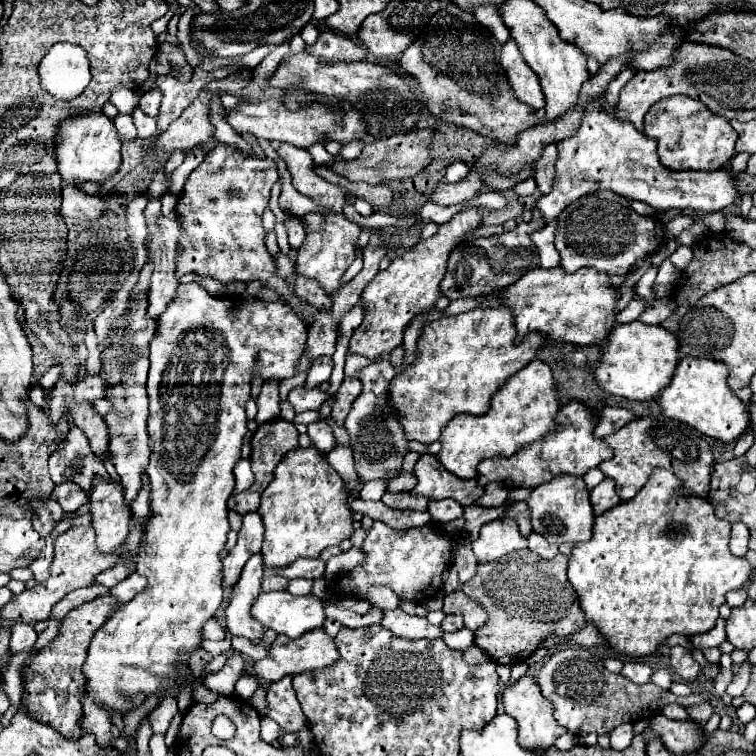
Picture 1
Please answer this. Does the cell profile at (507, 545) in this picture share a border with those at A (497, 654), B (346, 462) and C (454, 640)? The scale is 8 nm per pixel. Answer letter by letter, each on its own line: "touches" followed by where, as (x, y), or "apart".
A: touches (503, 556)
B: apart
C: apart

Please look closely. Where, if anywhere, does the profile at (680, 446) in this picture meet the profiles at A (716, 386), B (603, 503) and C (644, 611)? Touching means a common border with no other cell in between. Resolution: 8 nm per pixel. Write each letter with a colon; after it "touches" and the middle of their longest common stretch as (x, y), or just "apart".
A: touches (683, 423)
B: touches (615, 486)
C: touches (670, 472)

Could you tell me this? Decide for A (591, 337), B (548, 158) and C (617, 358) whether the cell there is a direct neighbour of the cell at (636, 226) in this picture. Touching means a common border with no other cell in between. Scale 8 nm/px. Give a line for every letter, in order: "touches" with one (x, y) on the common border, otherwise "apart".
A: touches (579, 269)
B: apart
C: apart

